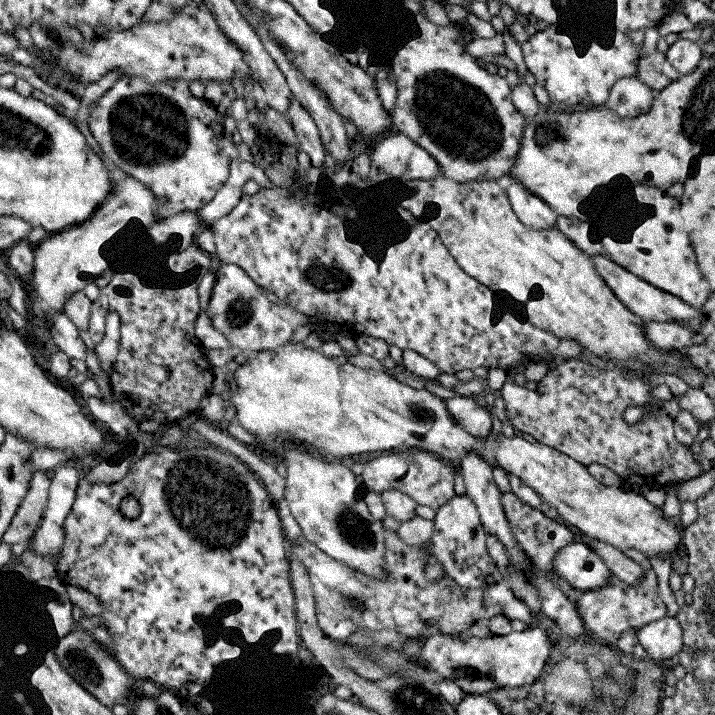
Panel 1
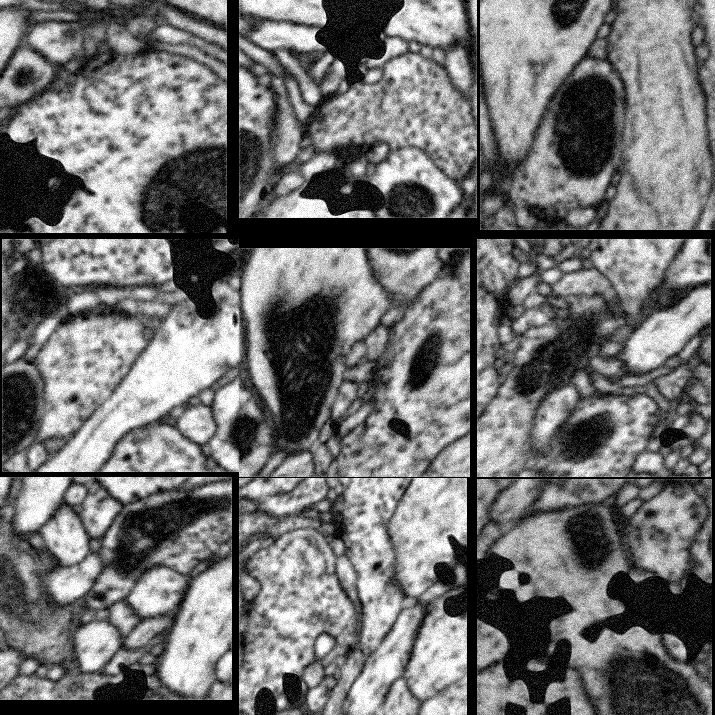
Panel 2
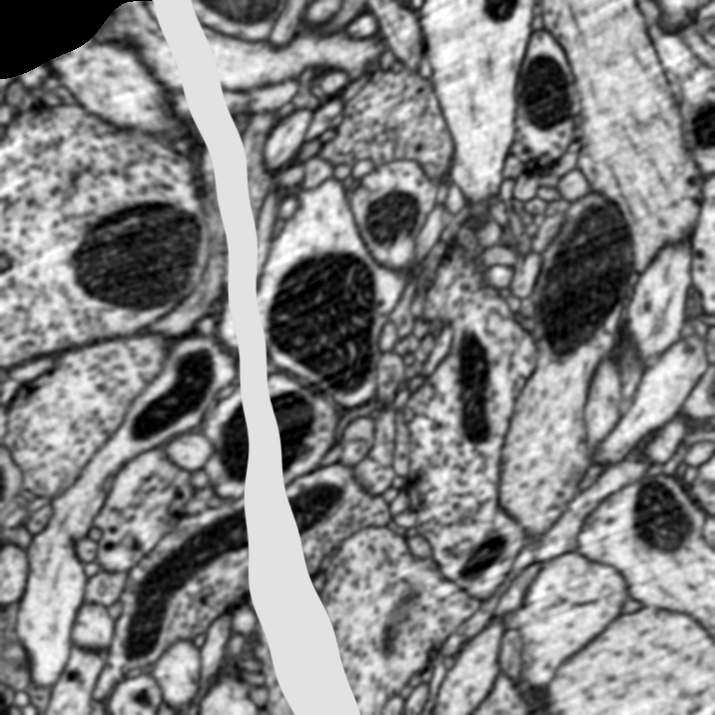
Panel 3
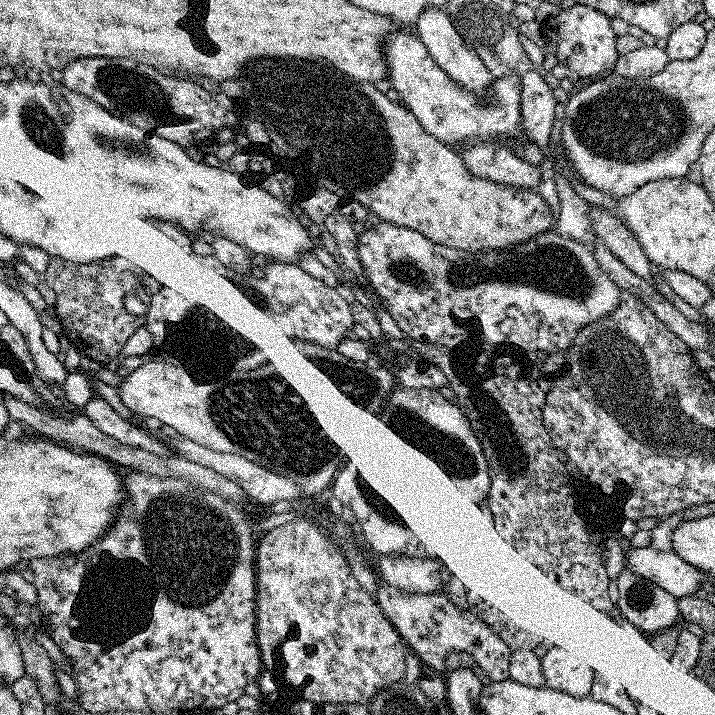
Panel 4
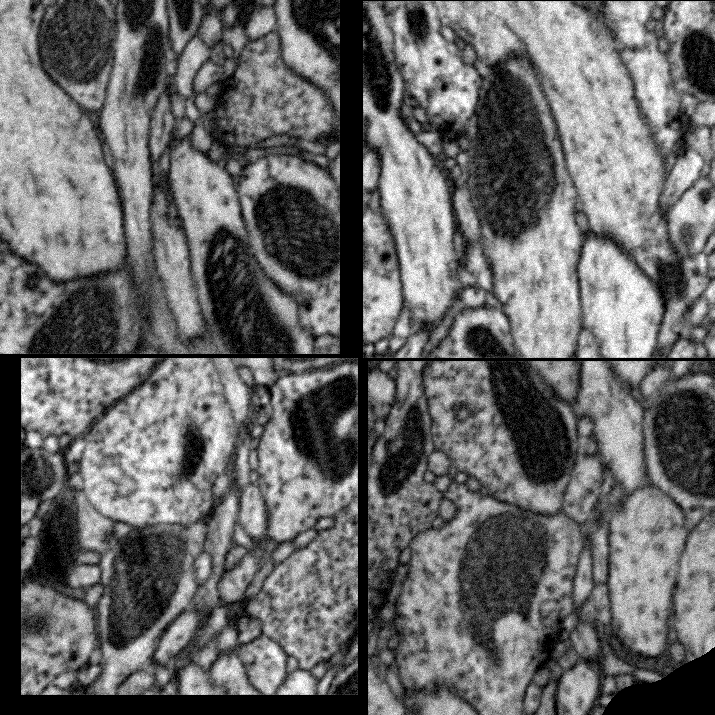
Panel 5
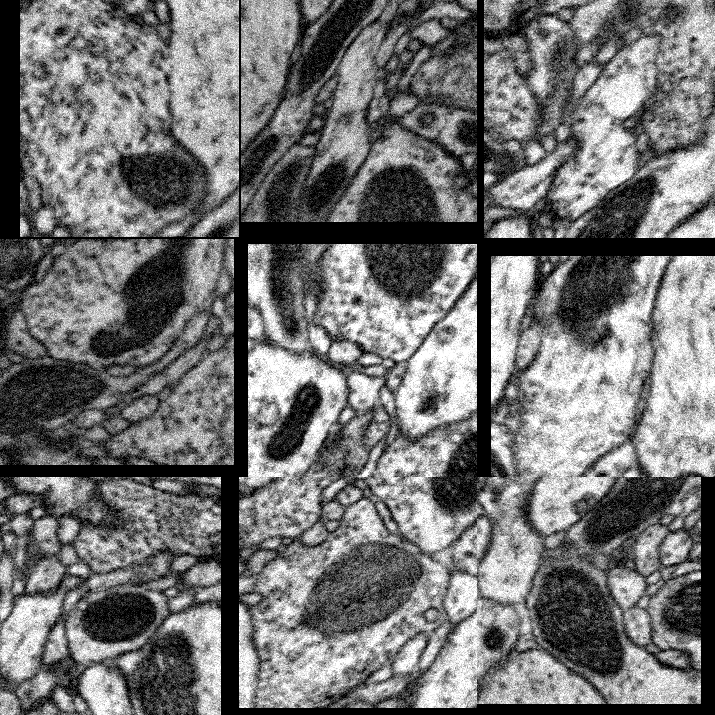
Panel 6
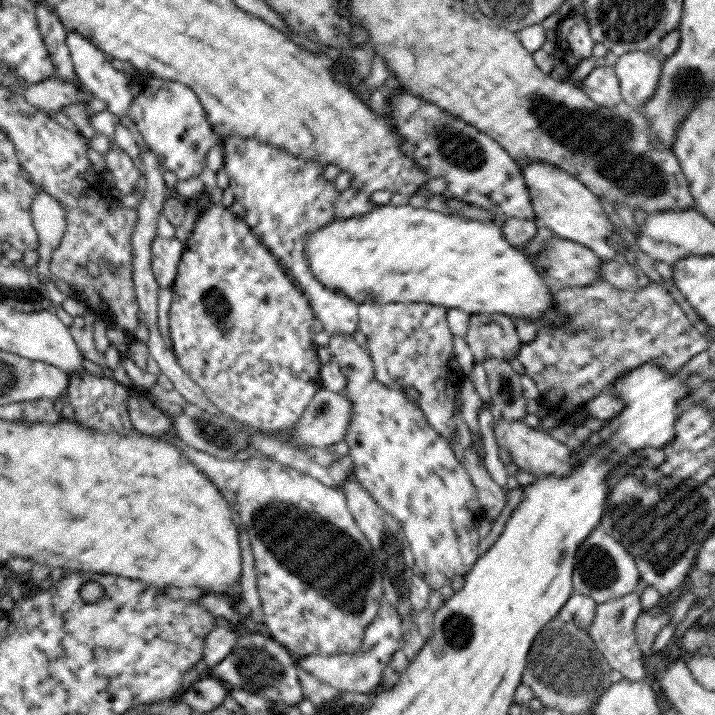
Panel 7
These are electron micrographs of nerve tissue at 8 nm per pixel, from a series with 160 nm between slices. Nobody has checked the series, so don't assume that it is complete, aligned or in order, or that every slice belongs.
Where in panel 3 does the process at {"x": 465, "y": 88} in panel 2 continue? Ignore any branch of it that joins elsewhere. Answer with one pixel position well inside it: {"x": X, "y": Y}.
{"x": 400, "y": 27}

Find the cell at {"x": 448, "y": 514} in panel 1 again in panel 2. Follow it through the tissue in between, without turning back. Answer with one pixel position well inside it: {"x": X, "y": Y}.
{"x": 156, "y": 465}

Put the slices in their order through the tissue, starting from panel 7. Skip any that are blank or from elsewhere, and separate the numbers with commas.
7, 6, 5, 4, 3, 2, 1

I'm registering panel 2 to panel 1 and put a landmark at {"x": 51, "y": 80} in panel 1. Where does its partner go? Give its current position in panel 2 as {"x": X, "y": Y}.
{"x": 630, "y": 18}

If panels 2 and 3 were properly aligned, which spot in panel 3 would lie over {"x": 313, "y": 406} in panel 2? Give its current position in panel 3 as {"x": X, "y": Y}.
{"x": 358, "y": 387}

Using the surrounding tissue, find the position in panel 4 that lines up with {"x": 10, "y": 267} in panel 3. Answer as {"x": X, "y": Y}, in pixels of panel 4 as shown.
{"x": 175, "y": 655}

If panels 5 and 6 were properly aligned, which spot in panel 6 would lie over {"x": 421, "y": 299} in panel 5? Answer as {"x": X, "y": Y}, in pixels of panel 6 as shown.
{"x": 441, "y": 351}

